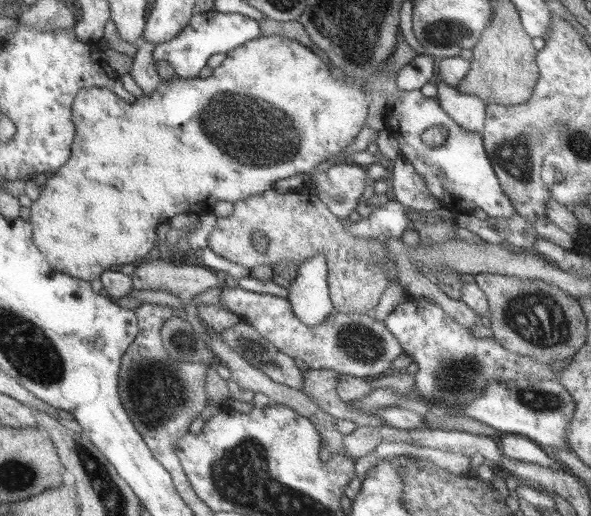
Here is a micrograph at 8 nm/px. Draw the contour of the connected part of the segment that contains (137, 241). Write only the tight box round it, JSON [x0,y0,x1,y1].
[29,35,367,282]

